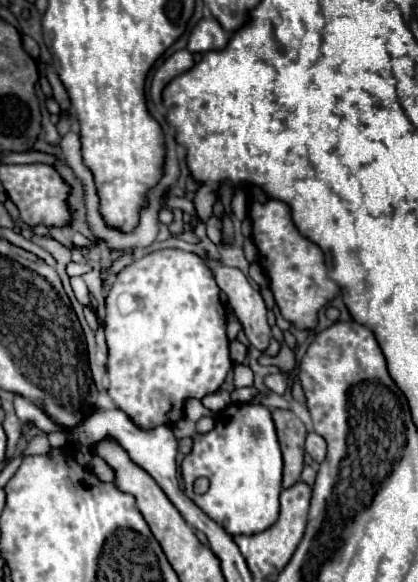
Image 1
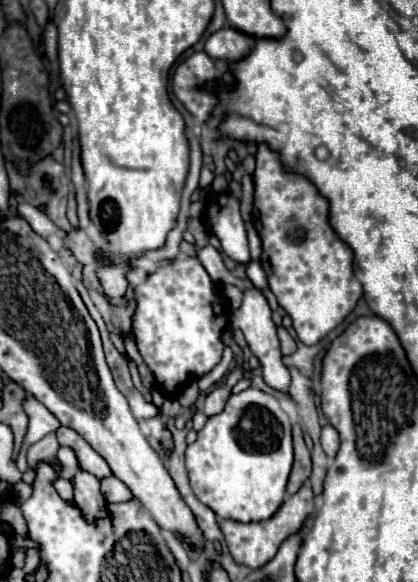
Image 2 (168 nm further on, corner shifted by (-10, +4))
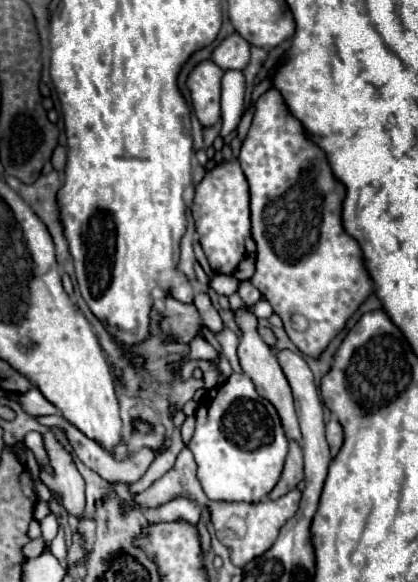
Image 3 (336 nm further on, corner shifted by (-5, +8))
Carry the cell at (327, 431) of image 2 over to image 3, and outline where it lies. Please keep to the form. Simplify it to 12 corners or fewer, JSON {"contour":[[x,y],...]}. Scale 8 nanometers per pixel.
{"contour":[[337,417],[325,427],[331,455],[335,457],[343,445],[343,429]]}

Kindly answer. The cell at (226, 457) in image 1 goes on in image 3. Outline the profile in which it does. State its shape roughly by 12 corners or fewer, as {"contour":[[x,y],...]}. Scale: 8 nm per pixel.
{"contour":[[253,381],[205,391],[187,449],[205,495],[265,499],[287,435]]}

